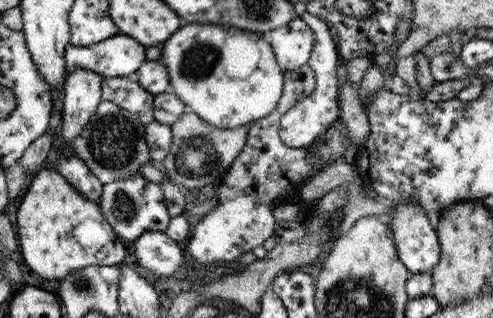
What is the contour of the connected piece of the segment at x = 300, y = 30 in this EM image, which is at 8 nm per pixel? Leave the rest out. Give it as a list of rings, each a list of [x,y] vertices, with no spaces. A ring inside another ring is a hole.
[[[293,19],[283,27],[273,28],[268,40],[282,70],[295,71],[305,66],[315,43],[312,29],[301,19]]]

